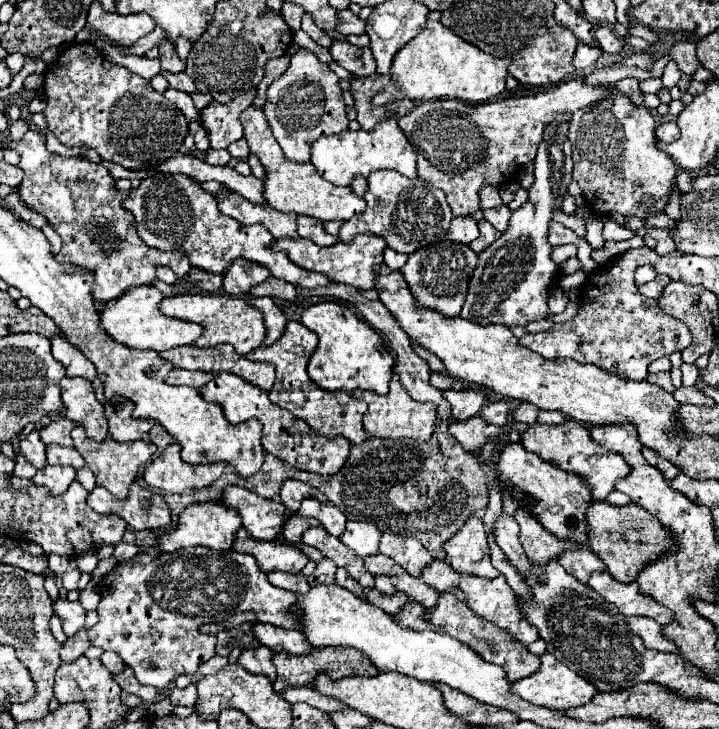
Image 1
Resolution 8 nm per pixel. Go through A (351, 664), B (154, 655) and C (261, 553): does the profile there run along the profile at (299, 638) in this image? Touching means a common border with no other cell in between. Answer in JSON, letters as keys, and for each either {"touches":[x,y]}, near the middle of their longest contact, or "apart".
{"A":{"touches":[293,654]},"B":{"touches":[278,626]},"C":"apart"}

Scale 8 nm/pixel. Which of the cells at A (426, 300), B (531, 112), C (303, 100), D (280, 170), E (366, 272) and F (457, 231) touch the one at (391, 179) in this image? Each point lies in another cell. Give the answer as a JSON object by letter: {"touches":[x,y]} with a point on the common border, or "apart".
{"A":{"touches":[426,246]},"B":{"touches":[441,190]},"C":"apart","D":{"touches":[365,205]},"E":{"touches":[383,239]},"F":{"touches":[447,227]}}

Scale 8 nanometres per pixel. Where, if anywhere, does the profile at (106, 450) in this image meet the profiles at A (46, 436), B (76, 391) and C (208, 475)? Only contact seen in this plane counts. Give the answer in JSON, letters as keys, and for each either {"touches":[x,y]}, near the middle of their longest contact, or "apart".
{"A":{"touches":[71,435]},"B":{"touches":[89,436]},"C":{"touches":[150,460]}}

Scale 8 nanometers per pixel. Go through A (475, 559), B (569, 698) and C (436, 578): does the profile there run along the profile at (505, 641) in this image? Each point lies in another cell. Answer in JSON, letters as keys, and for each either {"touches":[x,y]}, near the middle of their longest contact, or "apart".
{"A":"apart","B":{"touches":[530,674]},"C":{"touches":[455,596]}}

